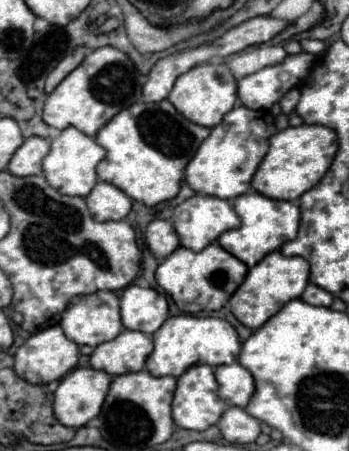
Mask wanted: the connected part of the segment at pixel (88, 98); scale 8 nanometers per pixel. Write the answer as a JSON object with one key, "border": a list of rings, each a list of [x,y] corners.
{"border":[[[100,47],[90,51],[84,61],[46,97],[42,121],[56,129],[66,129],[72,125],[94,137],[98,129],[104,127],[118,111],[140,101],[140,93],[140,75],[136,75],[136,67],[128,55],[114,47]]]}

